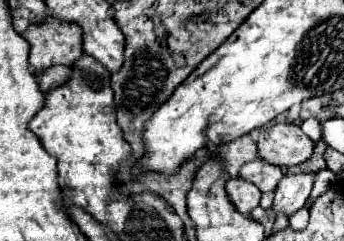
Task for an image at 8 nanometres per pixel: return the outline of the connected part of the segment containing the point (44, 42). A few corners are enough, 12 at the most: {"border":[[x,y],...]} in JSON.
{"border":[[54,17],[30,25],[36,75],[82,57],[82,29]]}

